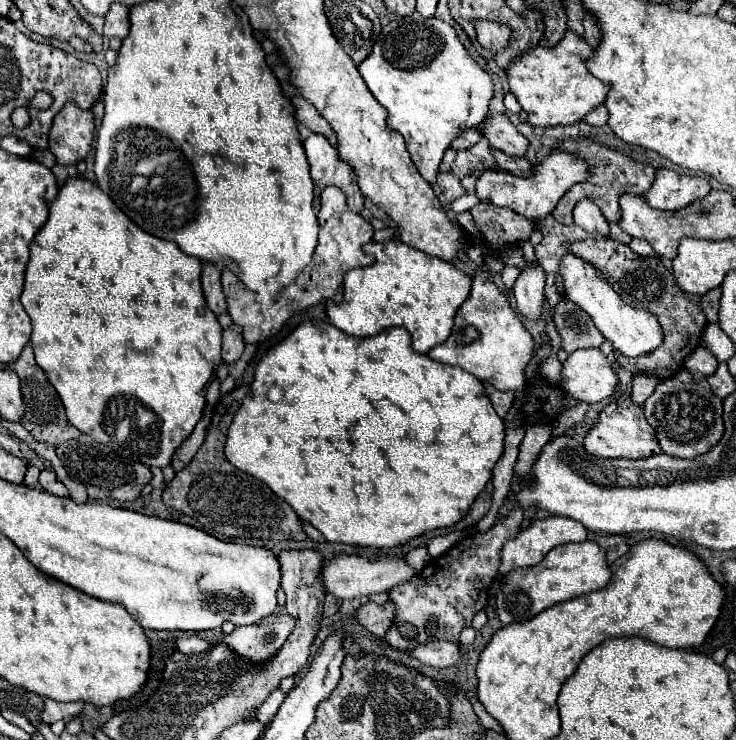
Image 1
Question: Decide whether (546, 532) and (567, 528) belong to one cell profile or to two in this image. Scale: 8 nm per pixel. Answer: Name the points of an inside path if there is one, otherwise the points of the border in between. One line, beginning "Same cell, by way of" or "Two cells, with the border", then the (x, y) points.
Same cell, by way of (550, 531)

